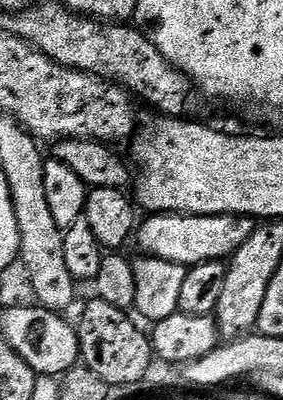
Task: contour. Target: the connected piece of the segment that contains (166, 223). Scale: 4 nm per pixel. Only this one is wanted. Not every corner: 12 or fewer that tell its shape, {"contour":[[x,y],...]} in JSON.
{"contour":[[152,213],[145,256],[197,267],[228,261],[254,223],[239,215]]}

